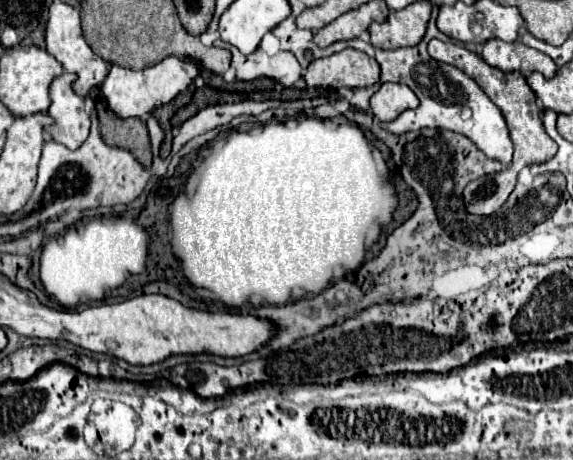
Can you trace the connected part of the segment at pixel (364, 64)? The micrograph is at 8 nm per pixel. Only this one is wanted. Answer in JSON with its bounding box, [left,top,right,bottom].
[304,49,378,87]

